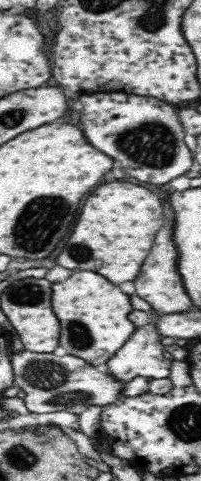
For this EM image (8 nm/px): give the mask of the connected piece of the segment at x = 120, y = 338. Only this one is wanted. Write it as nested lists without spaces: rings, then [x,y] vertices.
[[[80,271],[51,283],[51,308],[60,322],[59,346],[64,347],[68,355],[83,359],[88,365],[102,368],[122,344],[134,333],[137,327],[128,321],[128,312],[132,310],[128,300],[128,288],[114,285],[105,277],[100,277],[92,271]]]

